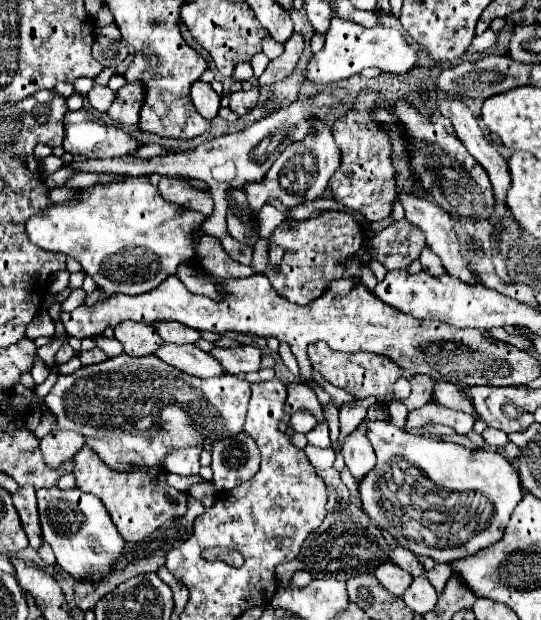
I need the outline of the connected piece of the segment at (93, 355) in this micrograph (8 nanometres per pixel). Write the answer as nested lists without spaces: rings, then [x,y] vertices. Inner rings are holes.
[[[93,348],[93,350],[89,350],[89,352],[81,352],[79,358],[81,358],[83,366],[91,366],[91,364],[99,364],[99,362],[107,360],[107,354],[105,354],[101,348]]]

